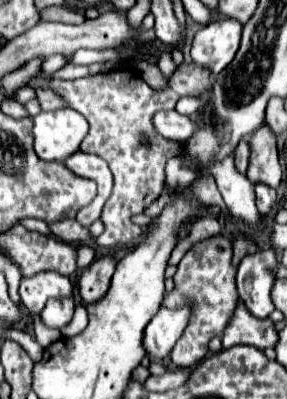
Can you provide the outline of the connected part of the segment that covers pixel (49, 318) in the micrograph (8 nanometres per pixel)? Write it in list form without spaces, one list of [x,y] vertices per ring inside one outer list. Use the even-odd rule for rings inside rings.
[[[48,300],[46,308],[40,312],[40,318],[48,328],[60,330],[72,320],[72,312],[74,312],[74,300]]]

